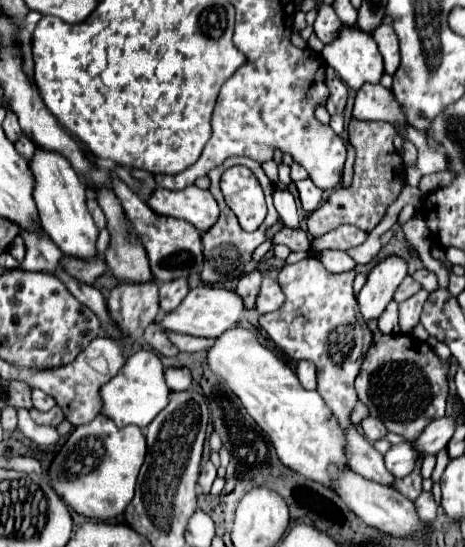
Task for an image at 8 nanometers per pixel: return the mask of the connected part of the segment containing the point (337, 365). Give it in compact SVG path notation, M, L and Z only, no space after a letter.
M315 258L287 264L277 278L285 294L285 302L281 310L259 316L259 326L289 358L309 360L317 366L317 392L333 410L333 416L345 430L345 456L349 468L369 480L393 486L395 476L391 476L391 472L385 468L383 456L373 448L371 442L365 440L365 436L359 434L359 430L351 422L353 406L359 400L355 392L355 378L371 346L371 332L359 312L353 292L353 278L353 270L333 274L327 272Z

